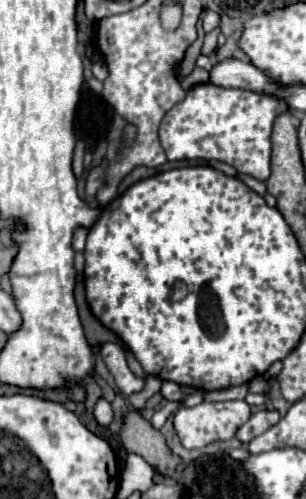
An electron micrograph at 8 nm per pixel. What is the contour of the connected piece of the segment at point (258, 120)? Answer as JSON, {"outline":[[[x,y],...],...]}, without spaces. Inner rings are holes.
{"outline":[[[211,83],[195,85],[187,91],[187,97],[163,117],[159,141],[169,161],[217,159],[233,165],[239,173],[265,181],[271,173],[271,127],[275,117],[287,109],[287,103],[271,95],[225,89]]]}

